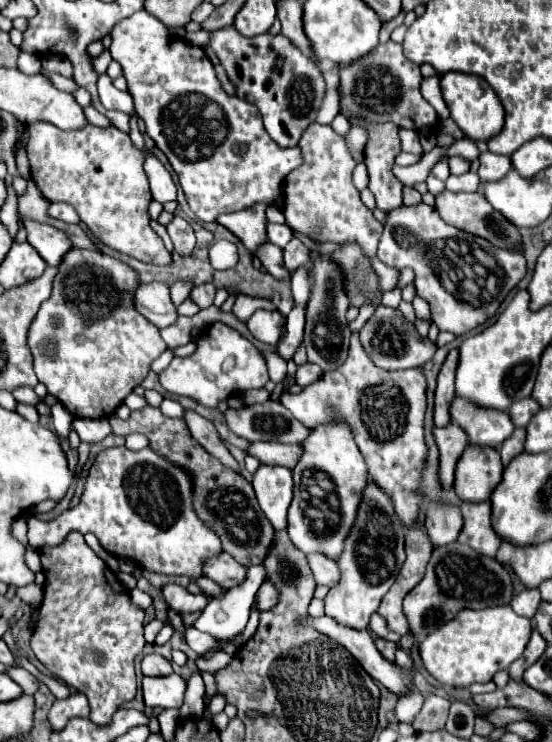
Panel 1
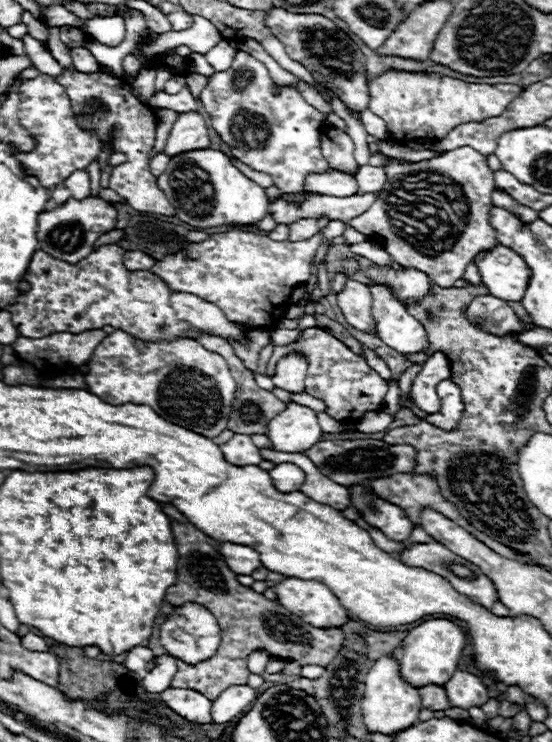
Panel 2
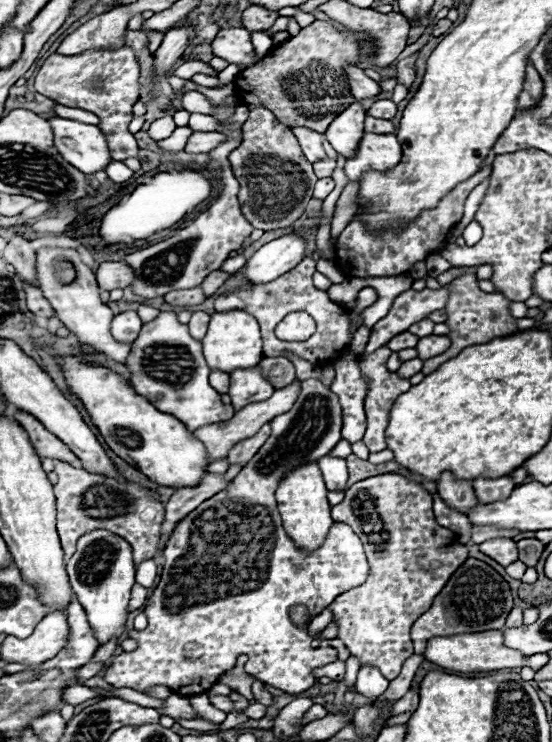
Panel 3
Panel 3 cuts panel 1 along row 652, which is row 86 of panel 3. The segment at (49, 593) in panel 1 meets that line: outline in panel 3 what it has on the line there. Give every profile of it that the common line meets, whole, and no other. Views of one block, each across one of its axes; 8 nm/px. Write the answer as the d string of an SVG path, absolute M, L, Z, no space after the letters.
M120 48L120 50L90 50L82 56L60 56L52 54L44 60L42 68L38 70L34 78L34 88L52 98L58 104L64 104L68 108L82 108L88 112L94 112L100 118L98 128L102 128L108 148L112 152L112 160L126 160L138 156L138 144L134 134L128 132L128 124L132 120L132 106L138 100L140 92L140 66L136 62L132 48Z

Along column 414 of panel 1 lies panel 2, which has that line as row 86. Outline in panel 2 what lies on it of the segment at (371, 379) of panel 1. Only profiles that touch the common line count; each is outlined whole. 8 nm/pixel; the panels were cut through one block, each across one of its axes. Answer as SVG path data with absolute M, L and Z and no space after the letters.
M384 72L370 80L370 110L386 122L388 136L392 140L442 140L452 128L466 122L482 122L486 118L500 116L504 108L524 90L514 84L468 84L454 78L442 78L434 74L410 74L410 72Z

